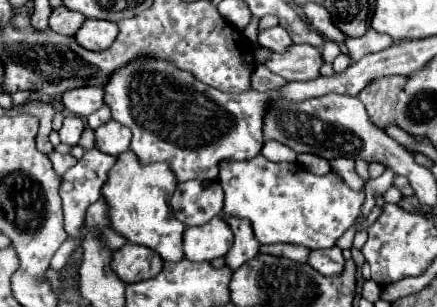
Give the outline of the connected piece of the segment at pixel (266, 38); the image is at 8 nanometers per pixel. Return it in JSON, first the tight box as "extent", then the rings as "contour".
{"extent":[258,25,292,53],"contour":[[[278,25],[278,27],[272,27],[272,29],[260,31],[260,33],[258,33],[258,43],[260,43],[262,47],[272,49],[274,53],[286,53],[288,47],[292,45],[292,39],[290,39],[288,31]]]}

